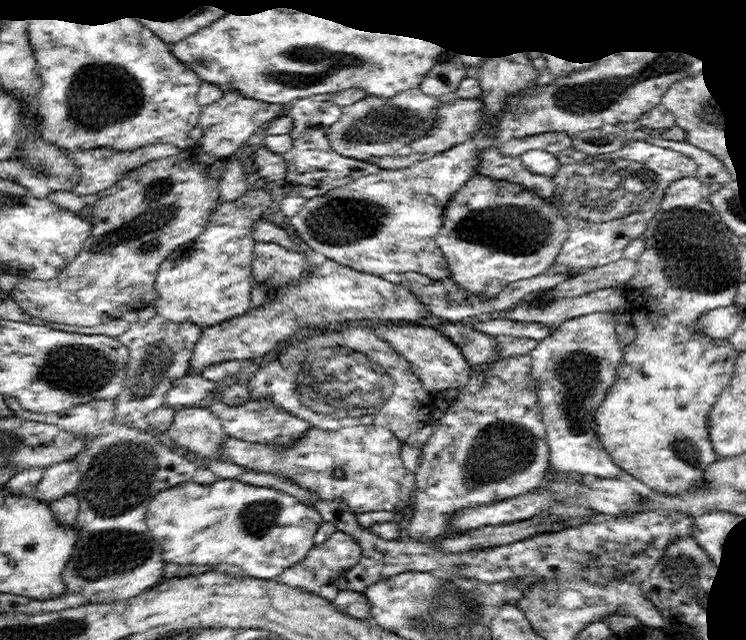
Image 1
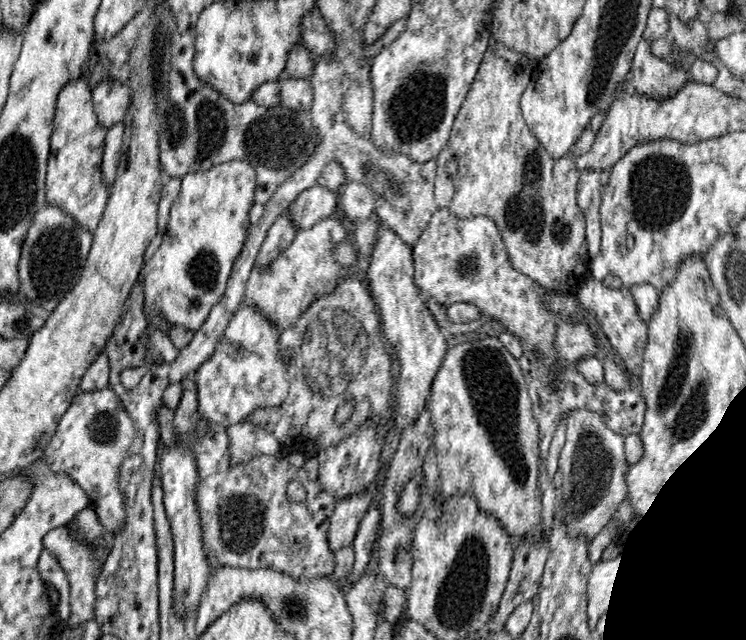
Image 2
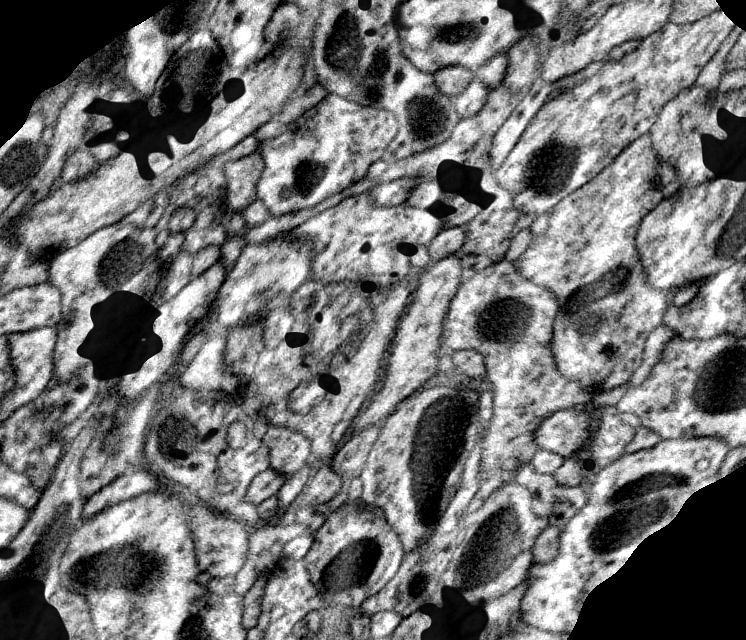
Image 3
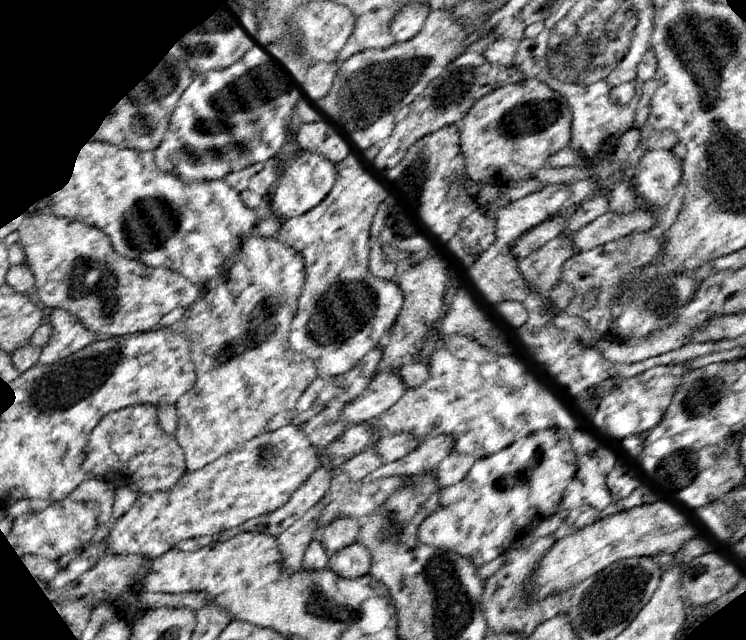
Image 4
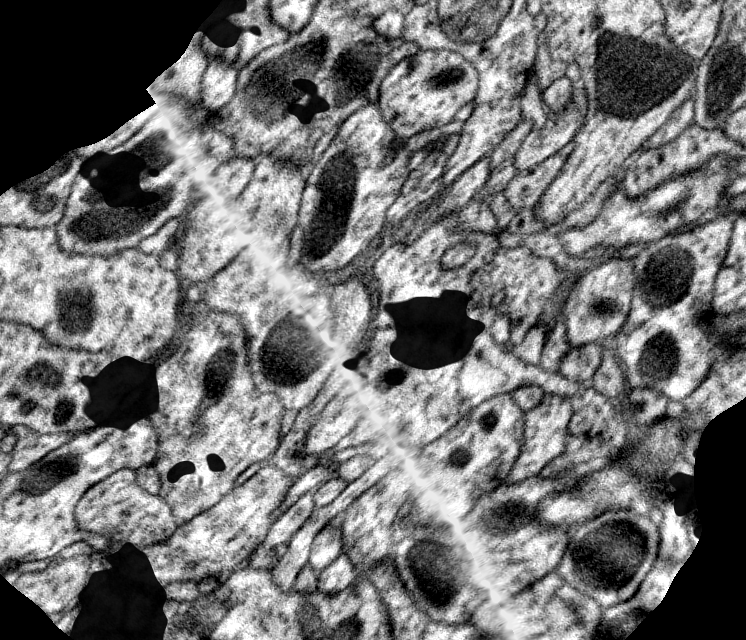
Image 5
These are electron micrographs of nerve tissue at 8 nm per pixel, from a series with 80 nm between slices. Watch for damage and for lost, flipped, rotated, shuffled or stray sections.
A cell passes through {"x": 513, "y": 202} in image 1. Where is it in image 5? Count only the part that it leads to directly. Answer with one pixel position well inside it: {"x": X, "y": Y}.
{"x": 425, "y": 90}

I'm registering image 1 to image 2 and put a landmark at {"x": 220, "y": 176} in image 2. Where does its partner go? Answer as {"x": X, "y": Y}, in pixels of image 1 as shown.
{"x": 161, "y": 523}

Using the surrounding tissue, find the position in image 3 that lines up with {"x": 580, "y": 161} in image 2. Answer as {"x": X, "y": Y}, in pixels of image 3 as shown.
{"x": 671, "y": 310}

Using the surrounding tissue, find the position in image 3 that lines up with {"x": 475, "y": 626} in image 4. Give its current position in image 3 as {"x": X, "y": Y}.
{"x": 319, "y": 40}

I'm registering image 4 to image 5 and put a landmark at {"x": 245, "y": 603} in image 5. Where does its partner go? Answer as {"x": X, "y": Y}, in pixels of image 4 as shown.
{"x": 250, "y": 557}

